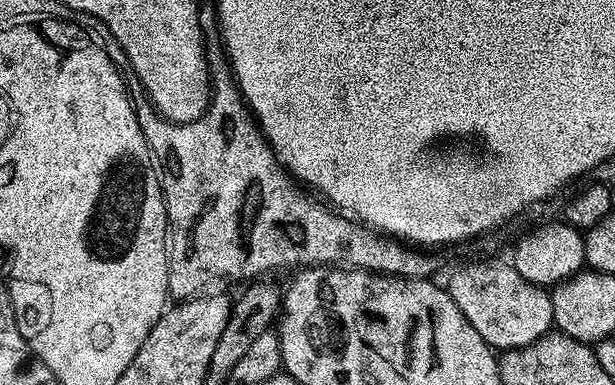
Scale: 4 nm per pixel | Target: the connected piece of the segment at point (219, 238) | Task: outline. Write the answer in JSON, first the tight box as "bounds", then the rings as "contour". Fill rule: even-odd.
{"bounds":[140,69,440,300],"contour":[[[217,69],[212,79],[212,98],[206,104],[204,122],[196,122],[196,126],[164,126],[158,116],[140,118],[140,126],[148,134],[148,149],[158,167],[160,191],[166,204],[169,295],[176,300],[187,300],[197,297],[204,282],[211,278],[229,278],[244,284],[272,276],[268,274],[275,270],[296,272],[313,266],[371,270],[373,274],[392,274],[395,278],[431,279],[440,266],[432,255],[435,253],[421,252],[399,240],[381,236],[341,216],[315,197],[300,198],[301,191],[292,190],[293,179],[273,157],[240,97],[231,69],[223,69]]]}

